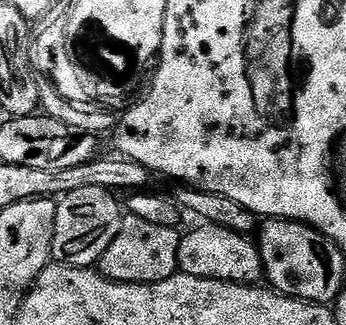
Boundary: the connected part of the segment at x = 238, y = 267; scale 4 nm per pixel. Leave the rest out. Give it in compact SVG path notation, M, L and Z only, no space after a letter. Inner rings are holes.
M213 224L199 227L181 237L176 259L177 269L185 276L207 280L230 281L234 284L257 285L264 274L259 247L241 232Z

